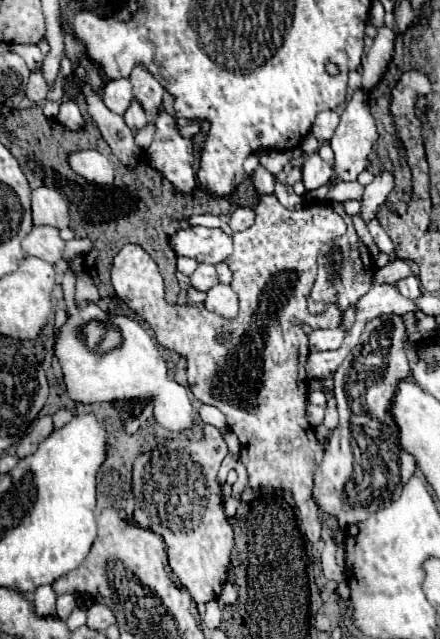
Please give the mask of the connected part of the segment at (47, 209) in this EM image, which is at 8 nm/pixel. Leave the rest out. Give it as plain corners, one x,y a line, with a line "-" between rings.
47,186
32,191
31,209
34,225
55,226
55,228
69,226
67,198
63,198
59,192

